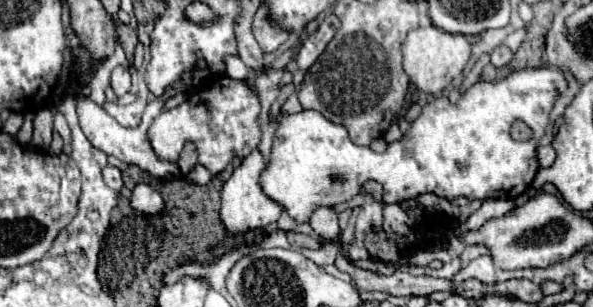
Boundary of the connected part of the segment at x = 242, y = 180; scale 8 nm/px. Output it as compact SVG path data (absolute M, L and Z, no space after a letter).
M254 149L248 157L244 157L242 165L224 183L224 187L222 187L222 225L224 225L226 233L240 235L240 233L246 233L246 231L264 229L270 223L278 221L282 207L278 203L274 203L272 199L268 199L262 193L260 183L258 183L258 175L262 173L264 165L266 165L266 157L262 157L260 151Z

